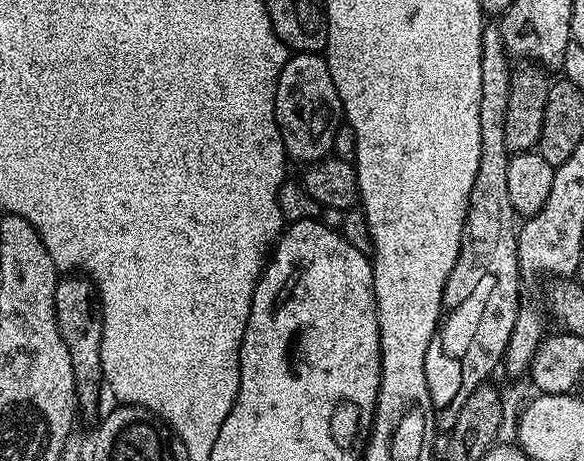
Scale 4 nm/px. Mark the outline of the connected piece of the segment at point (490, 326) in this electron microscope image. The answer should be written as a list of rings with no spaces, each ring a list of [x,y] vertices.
[[[486,26],[481,32],[479,61],[479,173],[475,173],[475,185],[471,185],[459,257],[455,269],[451,269],[453,303],[449,305],[447,301],[447,309],[441,312],[437,335],[431,345],[427,345],[425,362],[433,409],[453,413],[456,419],[459,409],[463,409],[463,401],[467,401],[477,387],[488,384],[489,374],[502,366],[511,329],[515,329],[517,302],[521,299],[523,272],[517,264],[519,216],[507,194],[507,165],[511,153],[503,130],[514,73],[509,63],[511,56],[505,49],[500,26]]]

